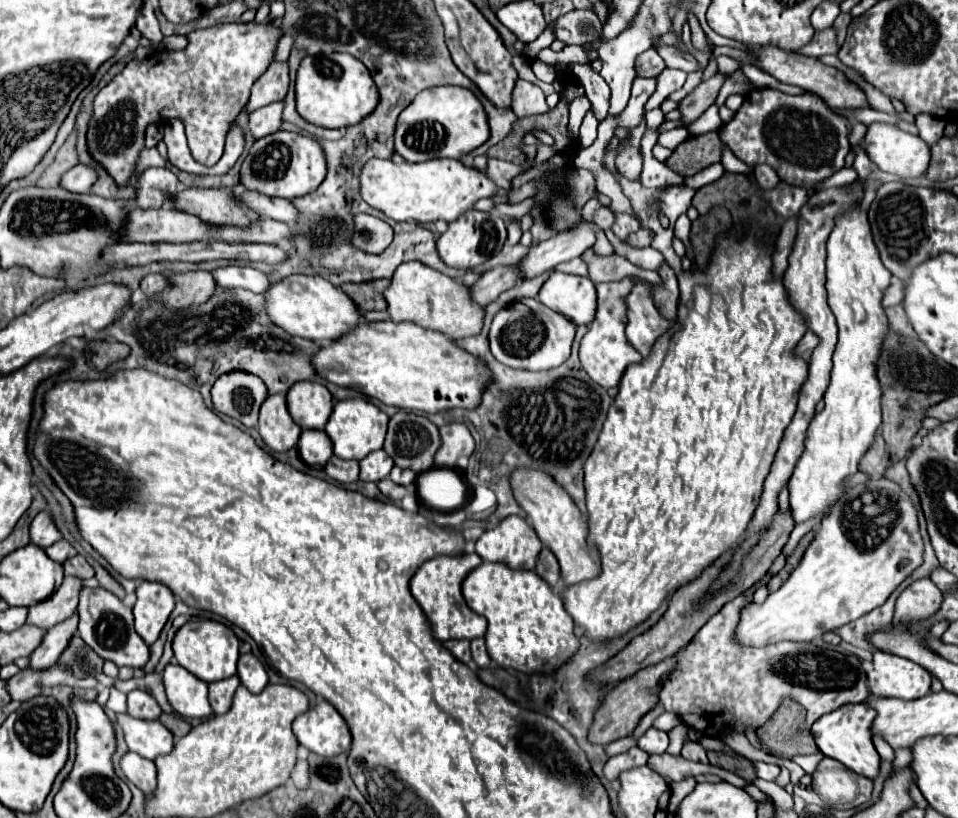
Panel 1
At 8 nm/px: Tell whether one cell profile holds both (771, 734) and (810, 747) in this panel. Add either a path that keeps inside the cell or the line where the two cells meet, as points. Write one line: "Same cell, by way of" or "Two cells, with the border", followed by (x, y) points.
Same cell, by way of (791, 743)

